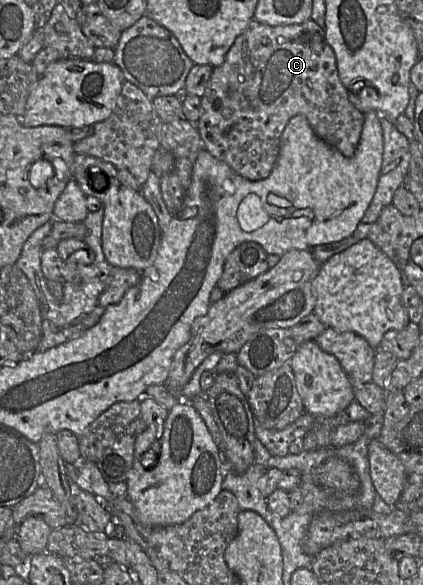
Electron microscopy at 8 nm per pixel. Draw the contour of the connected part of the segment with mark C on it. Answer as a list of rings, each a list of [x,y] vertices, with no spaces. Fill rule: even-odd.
[[[311,19],[301,24],[279,26],[270,26],[252,20],[246,30],[236,38],[228,50],[224,62],[220,66],[213,68],[204,94],[200,97],[200,105],[201,115],[196,123],[196,128],[203,142],[204,149],[215,158],[226,163],[237,174],[251,181],[262,180],[270,175],[278,158],[282,132],[288,121],[295,115],[303,115],[315,134],[329,145],[338,149],[346,158],[354,156],[364,124],[364,114],[350,101],[347,90],[340,80],[336,55],[333,48],[327,42],[325,29]]]

